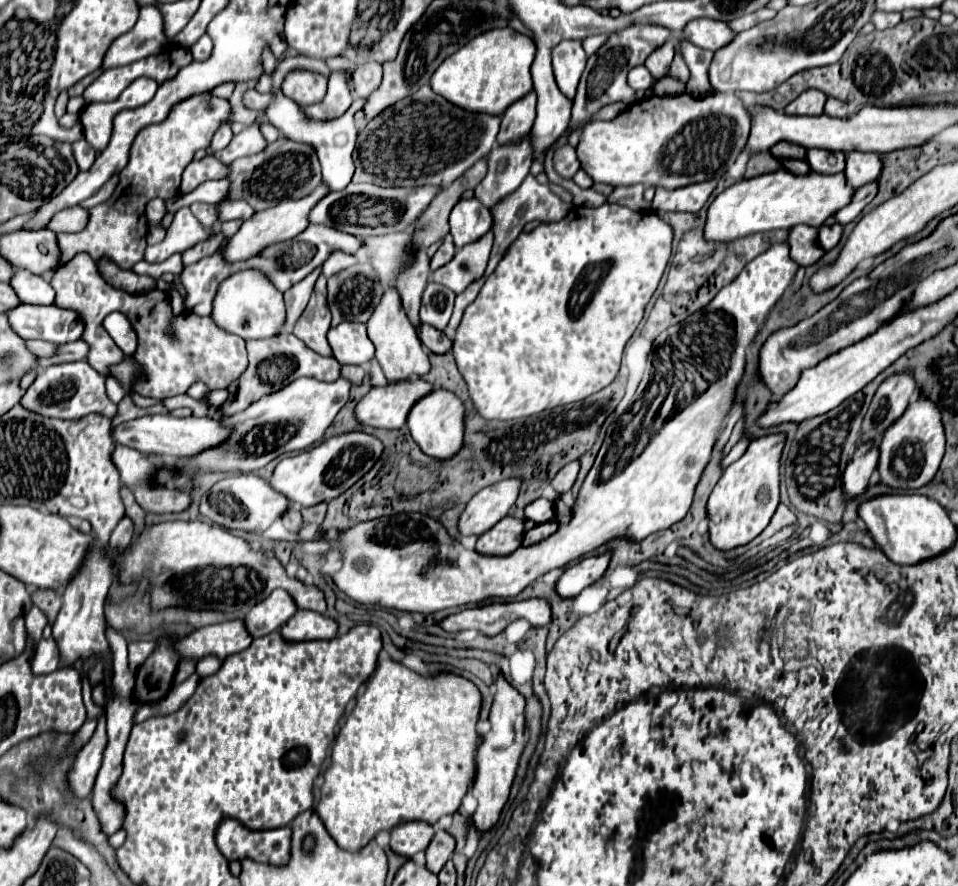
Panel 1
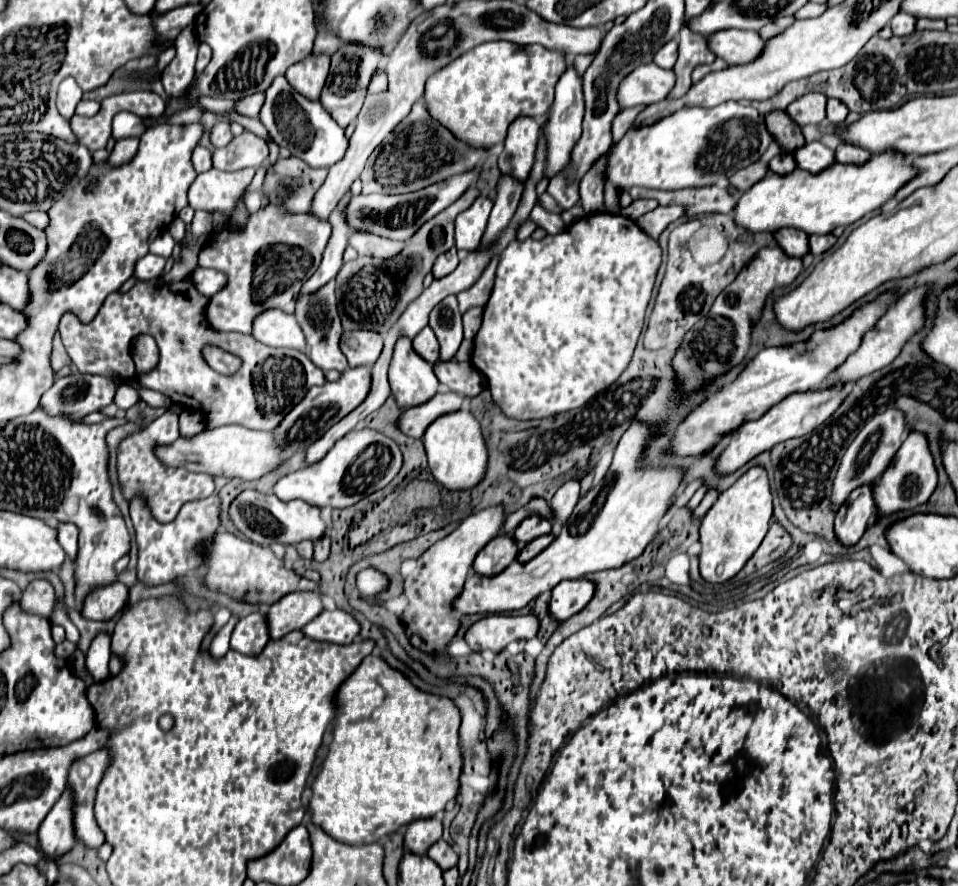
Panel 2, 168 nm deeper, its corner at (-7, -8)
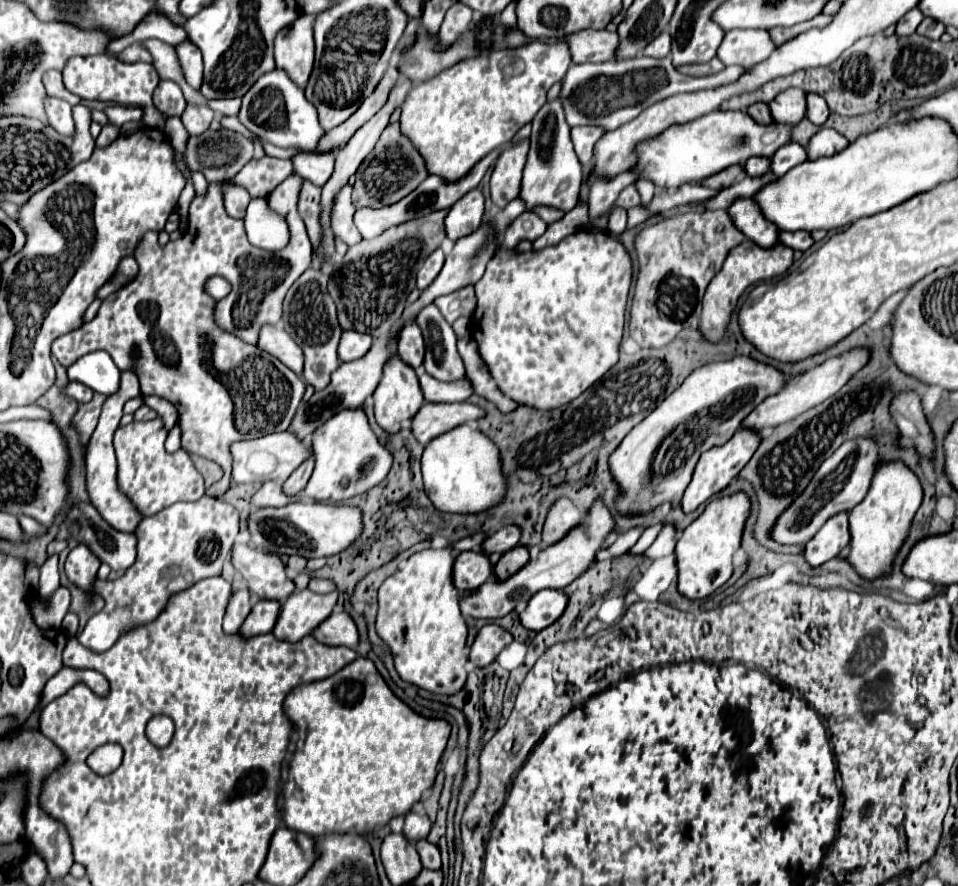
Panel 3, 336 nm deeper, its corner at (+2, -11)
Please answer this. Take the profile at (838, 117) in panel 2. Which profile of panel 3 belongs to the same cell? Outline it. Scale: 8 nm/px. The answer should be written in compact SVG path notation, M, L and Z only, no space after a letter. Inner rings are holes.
M817 93L807 95L807 117L815 125L823 125L829 119L829 107L821 95Z

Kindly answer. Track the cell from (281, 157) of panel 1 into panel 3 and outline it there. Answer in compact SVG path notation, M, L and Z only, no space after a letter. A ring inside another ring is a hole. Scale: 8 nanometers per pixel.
M303 181L301 195L299 195L299 215L303 217L311 243L317 247L321 239L321 225L319 225L319 197L321 197L321 187L313 185L311 181Z

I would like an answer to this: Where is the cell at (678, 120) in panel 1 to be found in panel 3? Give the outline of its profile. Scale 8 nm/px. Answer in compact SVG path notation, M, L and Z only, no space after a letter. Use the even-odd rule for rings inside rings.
M717 109L713 113L707 113L705 117L697 117L697 119L689 121L689 123L671 125L663 133L639 141L637 147L635 147L637 163L629 171L631 173L637 173L639 179L651 181L659 189L671 189L671 191L675 191L675 189L679 189L685 183L693 183L693 181L699 183L701 179L707 179L709 175L715 175L715 173L723 171L725 167L731 167L731 165L737 165L737 163L743 165L745 159L749 159L749 157L755 157L755 155L767 155L767 157L771 157L779 147L783 147L789 141L789 135L791 135L791 129L787 125L771 123L767 127L767 125L755 123L749 113L743 113L743 111L721 111L721 109Z

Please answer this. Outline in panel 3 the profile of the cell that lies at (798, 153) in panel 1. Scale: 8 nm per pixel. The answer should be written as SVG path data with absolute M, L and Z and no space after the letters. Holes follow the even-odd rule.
M755 103L755 105L751 105L749 109L747 109L747 113L757 121L757 123L761 123L761 125L769 125L773 119L769 117L769 107L765 105L765 103Z

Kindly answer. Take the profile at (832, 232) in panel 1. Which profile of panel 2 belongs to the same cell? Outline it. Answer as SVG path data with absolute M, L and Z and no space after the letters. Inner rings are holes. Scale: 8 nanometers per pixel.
M812 234L812 236L808 236L808 246L810 246L810 252L812 252L812 254L822 254L822 252L826 252L828 248L834 246L834 242L836 242L836 238L834 238L832 234L824 234L824 236Z

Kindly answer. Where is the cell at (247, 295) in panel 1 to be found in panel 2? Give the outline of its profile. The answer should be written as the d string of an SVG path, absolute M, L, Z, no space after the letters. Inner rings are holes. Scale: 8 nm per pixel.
M282 310L262 312L258 320L254 320L252 336L266 346L284 346L306 352L306 340L294 316Z

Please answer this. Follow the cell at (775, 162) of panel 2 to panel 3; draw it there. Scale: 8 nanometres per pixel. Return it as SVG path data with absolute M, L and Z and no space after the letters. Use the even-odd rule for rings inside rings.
M753 157L745 163L745 173L749 177L761 177L765 173L769 173L769 157Z

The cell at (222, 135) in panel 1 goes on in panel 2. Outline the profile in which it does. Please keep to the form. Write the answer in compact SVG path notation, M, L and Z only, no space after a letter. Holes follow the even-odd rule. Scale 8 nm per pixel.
M216 122L214 128L210 130L210 142L212 142L216 148L222 148L222 146L226 146L230 140L232 140L230 124L226 124L226 122Z

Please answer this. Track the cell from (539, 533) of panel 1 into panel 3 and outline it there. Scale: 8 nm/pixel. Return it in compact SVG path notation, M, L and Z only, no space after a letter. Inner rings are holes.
M517 545L515 549L507 551L507 553L495 563L493 571L495 571L495 575L497 575L499 579L507 579L507 577L511 577L513 573L517 573L527 561L529 561L529 549Z

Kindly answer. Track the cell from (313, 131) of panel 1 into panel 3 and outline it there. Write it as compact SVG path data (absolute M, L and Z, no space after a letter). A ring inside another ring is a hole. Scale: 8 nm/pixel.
M281 69L265 73L245 93L243 105L239 111L239 121L263 141L283 149L297 149L301 153L313 153L317 149L317 143L325 135L323 127L319 125L317 109L305 99L303 89L299 89Z

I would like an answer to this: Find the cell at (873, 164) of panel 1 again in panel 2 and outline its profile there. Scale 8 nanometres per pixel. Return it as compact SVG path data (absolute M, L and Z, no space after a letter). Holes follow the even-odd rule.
M842 142L836 150L836 162L842 162L842 164L862 164L864 160L868 160L870 152L856 146L856 144L848 144L848 142Z

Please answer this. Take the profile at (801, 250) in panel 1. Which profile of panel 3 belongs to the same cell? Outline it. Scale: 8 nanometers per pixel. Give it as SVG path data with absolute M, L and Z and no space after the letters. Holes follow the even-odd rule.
M737 199L731 207L729 213L733 217L733 223L759 247L775 247L779 243L779 231L769 223L759 207L753 203L753 199Z

